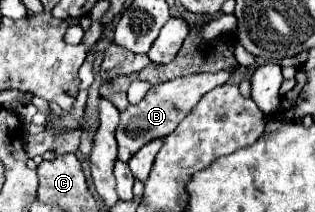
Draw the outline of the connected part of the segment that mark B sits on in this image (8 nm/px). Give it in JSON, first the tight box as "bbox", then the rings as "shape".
{"bbox":[116,71,230,161],"shape":[[[230,71],[196,73],[196,75],[186,75],[186,77],[172,79],[168,83],[152,87],[140,103],[128,105],[128,109],[120,115],[120,125],[116,129],[118,159],[128,161],[146,143],[160,139],[160,137],[168,137],[178,127],[178,123],[192,111],[192,107],[200,101],[204,93],[212,91],[216,85],[224,85],[228,79],[230,79]]]}

